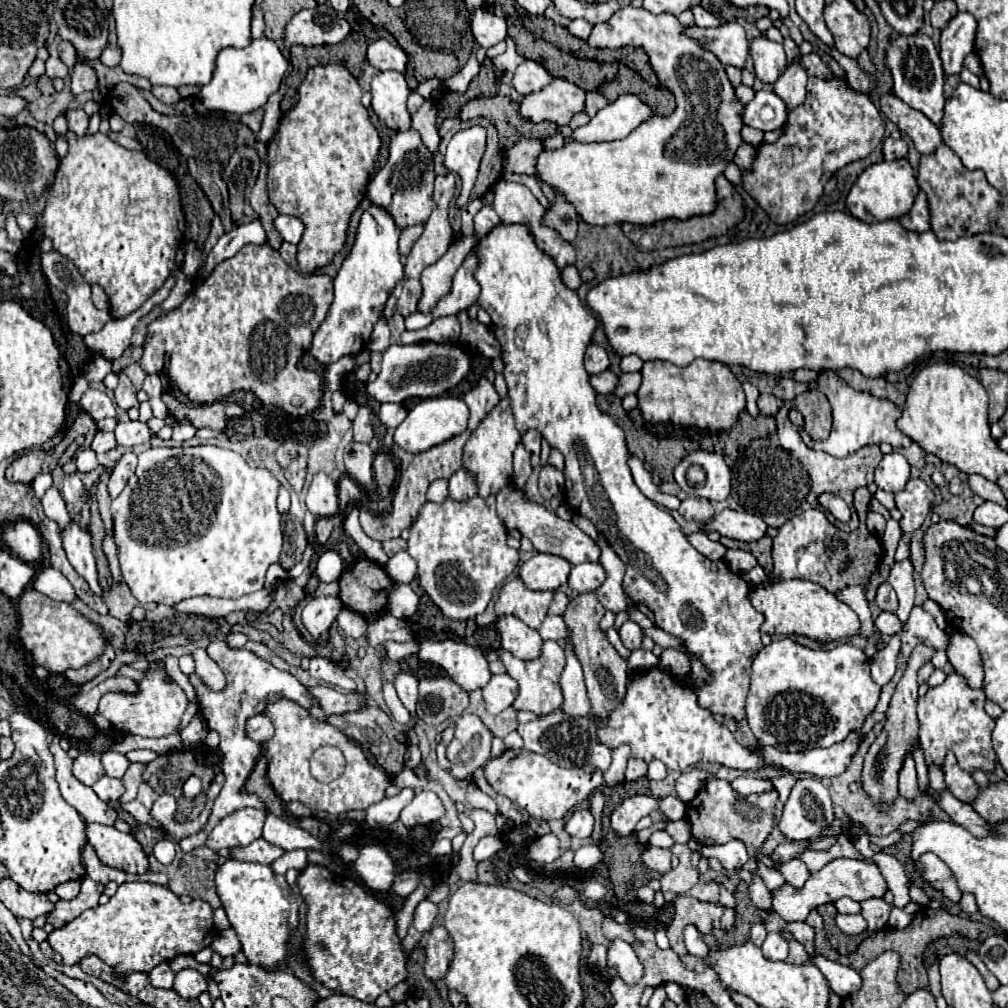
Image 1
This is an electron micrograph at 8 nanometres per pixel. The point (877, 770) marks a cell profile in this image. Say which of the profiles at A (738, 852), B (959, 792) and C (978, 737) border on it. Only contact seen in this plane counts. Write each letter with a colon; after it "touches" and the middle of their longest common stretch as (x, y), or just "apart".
A: apart
B: apart
C: touches (917, 718)

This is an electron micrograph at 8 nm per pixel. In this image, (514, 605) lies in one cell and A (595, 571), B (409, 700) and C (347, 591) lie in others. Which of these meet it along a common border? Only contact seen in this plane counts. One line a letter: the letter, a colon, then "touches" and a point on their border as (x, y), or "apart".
A: apart
B: apart
C: apart

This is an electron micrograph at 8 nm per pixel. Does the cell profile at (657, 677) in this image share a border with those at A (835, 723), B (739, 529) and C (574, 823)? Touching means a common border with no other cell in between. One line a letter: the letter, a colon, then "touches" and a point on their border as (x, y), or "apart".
A: touches (808, 750)
B: apart
C: apart

